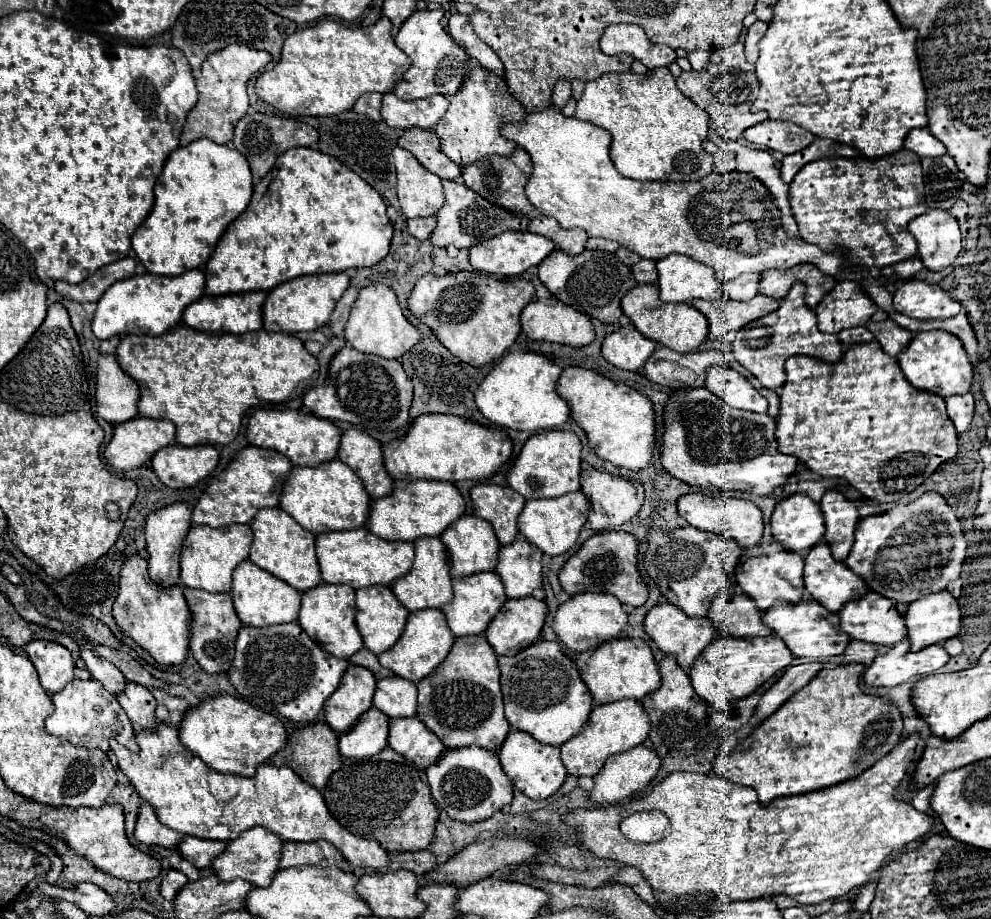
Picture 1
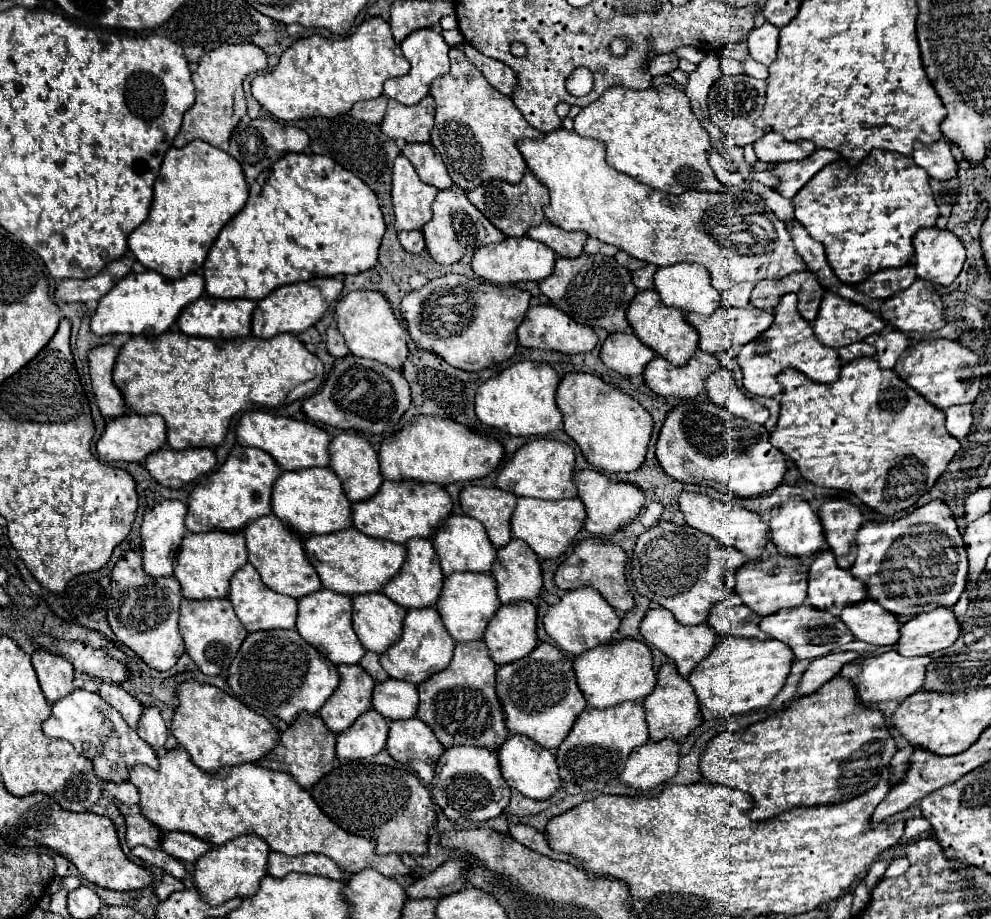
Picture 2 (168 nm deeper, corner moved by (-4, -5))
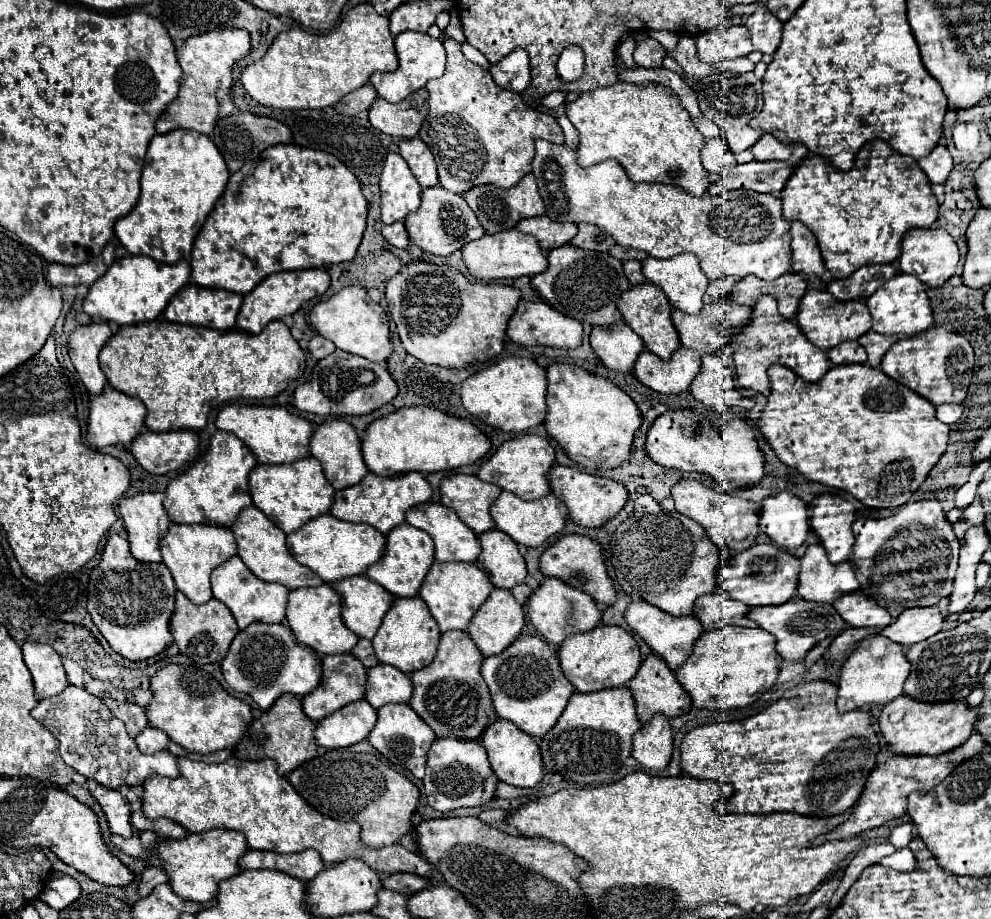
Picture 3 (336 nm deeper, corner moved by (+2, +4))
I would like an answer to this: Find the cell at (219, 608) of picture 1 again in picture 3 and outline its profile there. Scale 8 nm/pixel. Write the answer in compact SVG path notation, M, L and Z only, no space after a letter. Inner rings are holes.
M176 592L176 608L174 608L174 614L170 620L170 630L172 630L174 642L178 644L180 652L198 664L222 662L228 652L228 646L232 644L234 636L238 634L234 616L218 600L212 598L210 602L196 606L182 592Z

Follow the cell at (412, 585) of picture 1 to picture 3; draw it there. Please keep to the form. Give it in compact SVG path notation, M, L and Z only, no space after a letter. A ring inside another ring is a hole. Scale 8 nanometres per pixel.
M404 522L388 532L386 550L384 550L382 558L366 570L366 576L370 580L374 580L376 584L380 584L382 588L386 588L394 596L416 596L420 592L420 586L422 586L432 562L434 562L432 538L426 532Z

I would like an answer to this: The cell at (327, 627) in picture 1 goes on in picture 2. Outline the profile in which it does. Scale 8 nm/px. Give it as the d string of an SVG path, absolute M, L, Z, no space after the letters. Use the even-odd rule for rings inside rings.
M320 589L316 593L310 593L298 601L298 623L296 631L312 643L326 659L330 659L334 665L344 665L344 663L358 663L366 649L358 641L354 629L352 629L352 599L348 595L332 593L328 589Z

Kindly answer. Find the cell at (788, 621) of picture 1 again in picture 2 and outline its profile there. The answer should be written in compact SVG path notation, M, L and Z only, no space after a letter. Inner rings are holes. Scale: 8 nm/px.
M802 605L802 607L794 607L794 609L782 609L778 613L766 615L760 621L760 629L766 631L772 639L786 643L794 651L796 659L808 659L808 661L830 655L832 651L836 651L838 647L842 647L854 639L838 617L828 615L828 611L820 611L820 609L814 609L810 605Z

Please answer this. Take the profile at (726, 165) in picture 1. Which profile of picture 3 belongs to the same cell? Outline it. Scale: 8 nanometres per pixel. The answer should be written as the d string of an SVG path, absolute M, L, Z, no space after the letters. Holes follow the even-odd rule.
M722 136L706 140L706 146L702 150L702 160L704 160L704 168L710 174L718 174L718 176L724 176L730 168L736 166L736 158L734 158L726 138L722 138Z

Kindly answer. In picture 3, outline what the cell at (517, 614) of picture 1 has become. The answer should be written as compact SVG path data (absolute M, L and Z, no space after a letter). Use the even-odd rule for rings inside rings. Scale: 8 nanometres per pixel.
M494 588L488 600L476 610L468 634L484 656L500 654L522 632L524 610L512 592Z

